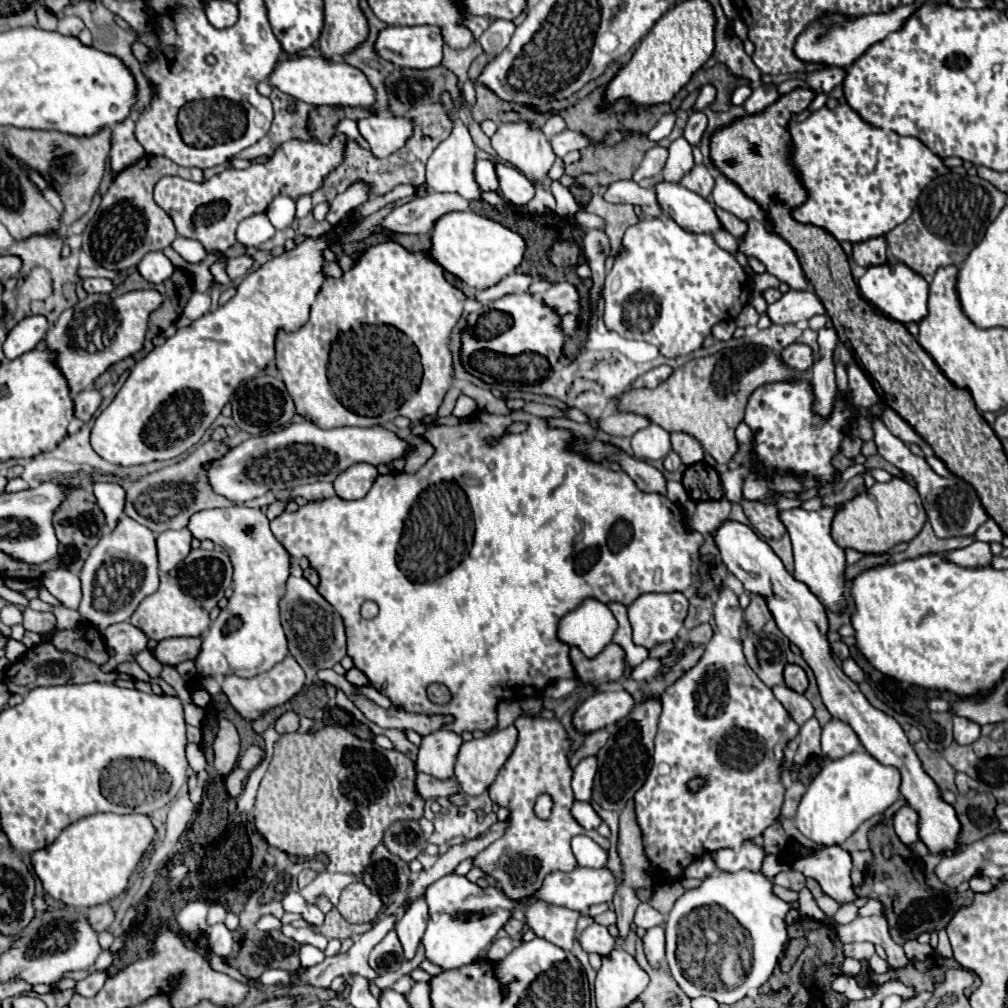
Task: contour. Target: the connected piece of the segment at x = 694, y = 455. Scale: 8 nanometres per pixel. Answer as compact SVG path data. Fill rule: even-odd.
M672 432L670 442L672 442L672 450L680 456L680 460L686 466L696 464L696 462L700 462L704 458L702 444L694 436L690 436L686 432Z

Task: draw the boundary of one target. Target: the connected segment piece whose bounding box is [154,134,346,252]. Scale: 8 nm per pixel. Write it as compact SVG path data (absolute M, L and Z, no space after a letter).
M340 134L326 144L290 140L270 156L270 162L252 164L248 170L224 170L202 184L166 176L154 186L154 202L172 218L178 236L198 240L206 252L224 252L236 242L236 226L240 220L266 212L274 196L286 194L298 198L318 190L326 174L342 162L344 142L346 138Z

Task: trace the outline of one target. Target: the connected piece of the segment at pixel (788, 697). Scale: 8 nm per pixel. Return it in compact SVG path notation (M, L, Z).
M784 684L774 686L772 692L774 692L774 696L778 698L778 702L788 710L788 714L792 716L792 720L794 720L798 726L802 726L808 718L812 718L814 708L812 708L812 704L806 700L804 694L798 694L798 692L790 690L790 688L784 686Z

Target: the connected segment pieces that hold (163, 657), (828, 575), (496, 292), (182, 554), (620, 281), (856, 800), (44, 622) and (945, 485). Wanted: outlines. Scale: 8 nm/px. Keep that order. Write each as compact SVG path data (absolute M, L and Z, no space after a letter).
M168 638L156 644L154 658L164 666L176 666L184 660L194 660L200 652L200 638Z
M802 508L780 512L780 520L788 528L792 550L794 550L794 578L798 582L804 582L812 594L818 596L818 600L824 602L824 606L830 612L844 612L848 608L846 600L846 556L844 550L832 540L830 526L832 518L838 508L820 508L816 512L806 512Z
M508 274L506 278L502 278L498 284L490 286L490 288L484 288L484 290L476 290L472 296L468 296L470 300L476 300L476 302L488 302L488 300L496 300L496 298L502 298L506 294L520 294L520 292L526 292L528 284L532 282L532 276L526 276L526 274Z
M166 530L156 536L158 548L158 568L160 572L170 572L178 562L182 562L190 552L192 534L188 530Z
M644 218L638 224L630 226L624 236L622 236L622 252L616 256L612 270L606 274L606 284L604 284L604 324L608 330L616 330L620 336L628 338L628 340L644 340L648 344L654 344L662 356L666 358L676 358L676 356L686 356L694 350L698 350L704 342L706 336L710 336L710 330L714 324L718 322L728 322L728 320L736 320L736 316L740 314L740 310L746 306L746 302L750 302L752 290L750 290L750 280L746 276L746 272L742 270L742 266L734 260L734 256L730 256L728 252L724 252L710 234L692 234L682 230L672 218Z
M856 750L840 760L830 760L808 786L796 814L796 828L812 842L832 846L848 840L862 822L882 814L900 798L900 772L884 766L866 750Z
M32 608L24 610L24 628L30 632L36 632L40 636L46 636L56 626L56 618L50 612L36 612Z
M872 420L872 428L874 428L874 442L878 444L878 454L884 460L892 462L896 468L900 468L902 472L908 472L914 478L916 490L920 492L920 498L922 498L922 504L924 504L924 510L926 510L926 518L932 524L932 530L938 538L970 536L978 530L978 526L982 526L988 520L988 514L986 514L976 490L966 480L958 478L958 482L956 482L954 474L950 474L948 478L938 476L926 464L926 460L920 458L920 456L914 456L910 452L910 448L884 426L884 422Z

